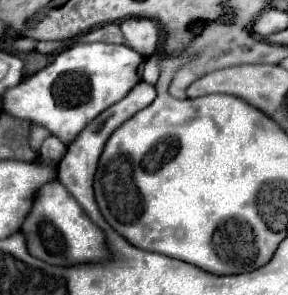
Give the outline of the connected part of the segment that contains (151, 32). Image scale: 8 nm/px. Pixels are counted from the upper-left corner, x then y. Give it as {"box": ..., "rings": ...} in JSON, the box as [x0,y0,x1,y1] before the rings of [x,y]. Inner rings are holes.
{"box":[120,19,160,57],"rings":[[[126,19],[126,21],[120,23],[120,27],[122,27],[124,37],[128,39],[128,45],[134,51],[138,51],[140,55],[148,57],[148,55],[152,55],[156,51],[160,31],[158,31],[158,25],[154,21],[150,21],[150,19]],[[126,33],[132,33],[134,39],[132,39],[132,35],[128,37]]]}

